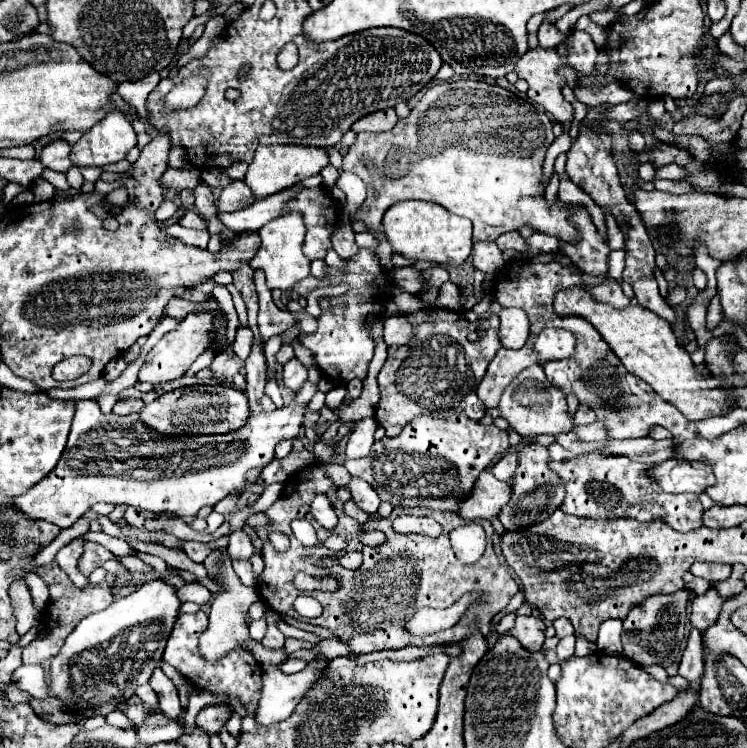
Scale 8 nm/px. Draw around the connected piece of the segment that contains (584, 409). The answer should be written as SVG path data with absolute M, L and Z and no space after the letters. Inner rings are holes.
M580 402L576 414L574 414L574 422L576 426L584 426L584 424L590 424L596 420L596 414L594 414L594 408L588 404L588 402Z

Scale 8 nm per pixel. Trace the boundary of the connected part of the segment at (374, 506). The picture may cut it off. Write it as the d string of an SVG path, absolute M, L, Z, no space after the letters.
M354 478L354 480L350 482L350 490L352 490L352 500L354 500L364 512L374 514L374 512L380 508L380 498L378 498L378 494L374 492L374 488L372 488L368 482L364 482L364 480L360 480L360 478Z

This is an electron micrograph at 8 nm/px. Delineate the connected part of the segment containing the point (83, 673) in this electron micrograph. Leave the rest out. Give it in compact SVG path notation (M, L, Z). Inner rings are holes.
M162 578L150 580L142 584L138 590L132 594L118 598L112 606L108 606L102 612L94 612L86 616L74 632L66 638L62 650L58 656L52 658L52 682L50 682L50 692L54 698L60 698L66 702L66 706L84 718L92 718L96 714L106 716L108 712L116 710L122 702L128 702L136 690L136 686L146 684L154 672L154 668L160 664L166 640L174 628L176 618L180 616L180 606L182 600L176 594L174 586L168 586Z

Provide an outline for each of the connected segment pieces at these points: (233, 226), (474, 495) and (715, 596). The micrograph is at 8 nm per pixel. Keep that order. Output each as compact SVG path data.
M320 174L310 176L304 182L296 184L294 188L288 188L288 190L284 190L280 194L274 194L274 196L268 196L268 198L262 198L262 200L256 200L250 208L236 210L236 212L220 212L218 218L232 232L246 232L246 230L248 232L256 232L264 224L268 224L272 218L276 218L280 214L282 206L292 196L296 196L296 192L300 192L302 188L318 188L318 186L322 186L322 176Z
M482 472L472 492L468 494L468 498L460 502L458 516L464 520L470 520L470 518L490 520L498 516L502 506L508 504L510 496L512 496L512 490L508 482L500 482L498 478L494 478L492 472Z
M710 588L708 592L696 596L692 600L692 614L690 614L692 626L696 626L698 630L710 628L718 620L722 602L724 602L724 598L716 592L716 588Z

